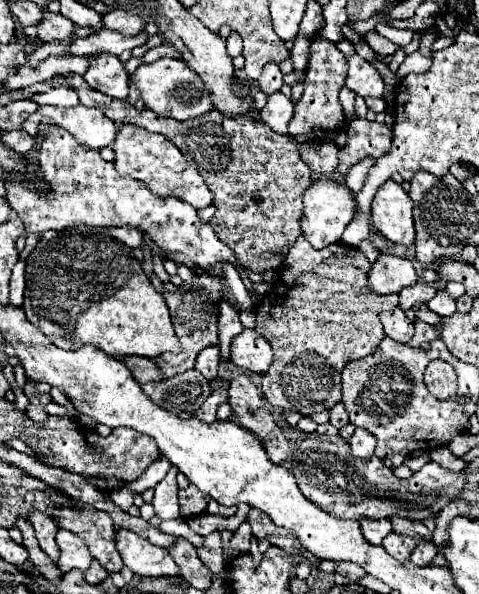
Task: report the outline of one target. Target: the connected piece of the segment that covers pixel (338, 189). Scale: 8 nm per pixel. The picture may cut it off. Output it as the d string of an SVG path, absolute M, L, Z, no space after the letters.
M317 179L303 195L303 215L301 215L301 233L315 247L323 249L341 239L343 229L351 223L355 215L355 197L345 183L335 183L329 179Z

